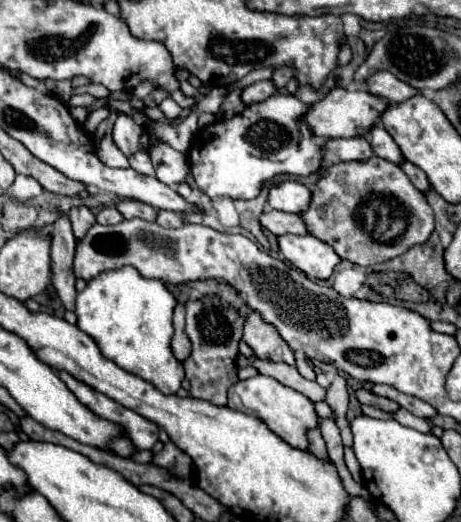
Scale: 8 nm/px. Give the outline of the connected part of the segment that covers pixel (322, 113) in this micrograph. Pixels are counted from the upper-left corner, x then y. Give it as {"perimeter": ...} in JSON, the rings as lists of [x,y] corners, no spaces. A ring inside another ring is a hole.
{"perimeter":[[[334,87],[324,99],[312,103],[304,113],[302,121],[312,129],[318,137],[358,137],[370,131],[374,123],[378,123],[382,111],[386,109],[386,101],[370,95],[368,91],[348,91],[342,87]]]}

